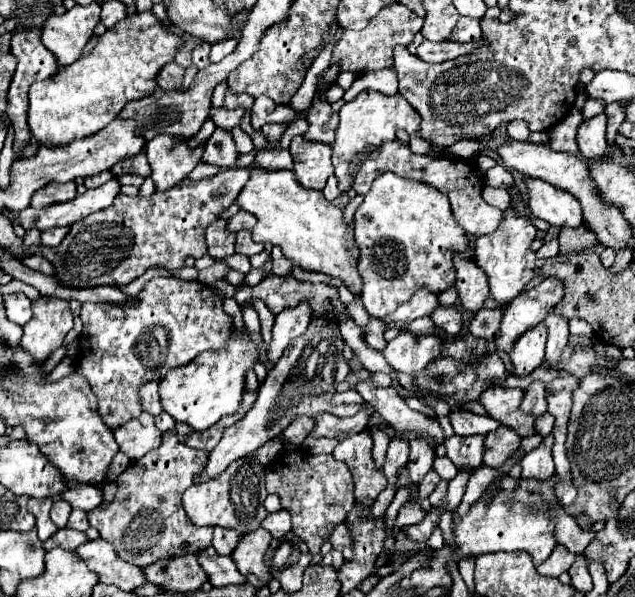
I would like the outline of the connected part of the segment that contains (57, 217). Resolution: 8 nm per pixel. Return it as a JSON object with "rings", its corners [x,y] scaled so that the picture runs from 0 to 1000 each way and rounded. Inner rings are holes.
{"rings":[[[178,298],[156,315],[146,315],[146,318],[137,318],[134,325],[118,328],[115,335],[90,338],[71,348],[46,345],[27,358],[27,372],[39,385],[58,382],[65,389],[83,379],[112,379],[121,369],[131,369],[134,362],[169,348],[184,325],[187,325],[187,305]]]}

